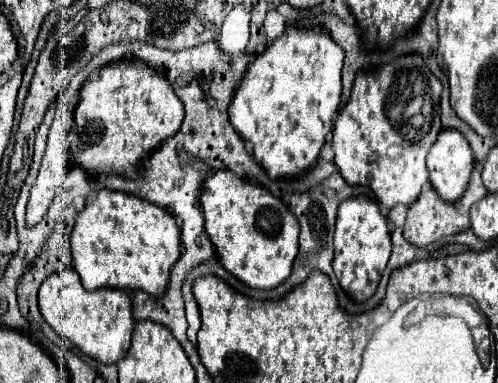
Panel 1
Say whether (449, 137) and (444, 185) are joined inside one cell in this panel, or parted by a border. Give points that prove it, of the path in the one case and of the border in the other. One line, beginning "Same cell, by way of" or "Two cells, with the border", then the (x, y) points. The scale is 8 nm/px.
Same cell, by way of (445, 157), (449, 187)

